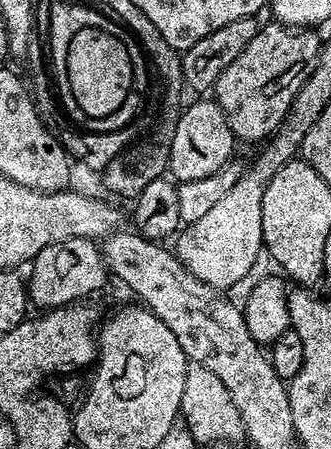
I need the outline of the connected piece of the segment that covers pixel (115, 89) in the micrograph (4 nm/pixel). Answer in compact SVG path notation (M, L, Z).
M84 28L72 39L72 44L64 52L64 58L67 84L86 85L83 90L75 92L73 105L88 104L95 108L123 108L127 105L130 89L136 85L136 79L124 44L116 40L116 36L108 36L100 28Z

